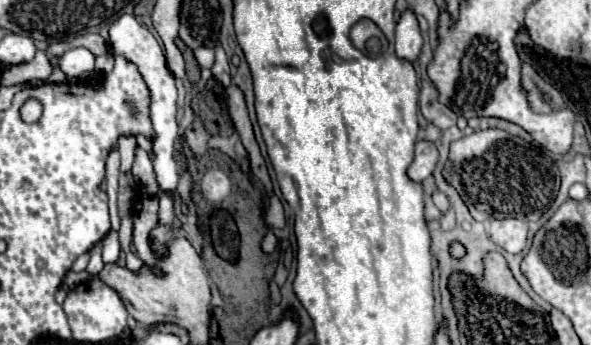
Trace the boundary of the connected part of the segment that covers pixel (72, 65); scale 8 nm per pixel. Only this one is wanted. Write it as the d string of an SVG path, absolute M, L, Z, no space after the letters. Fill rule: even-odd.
M70 49L62 57L50 57L50 61L52 65L58 63L66 75L74 75L74 77L94 69L94 55L88 49Z

